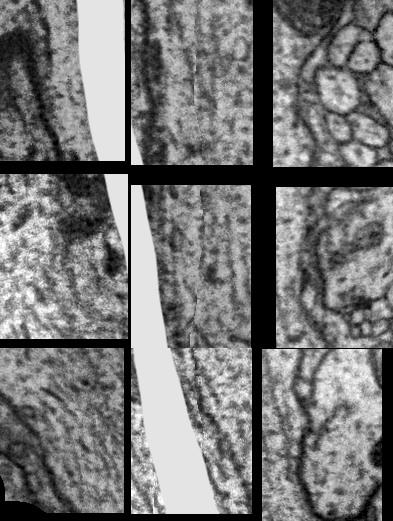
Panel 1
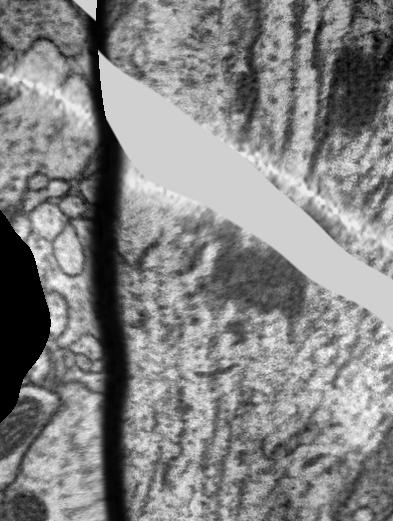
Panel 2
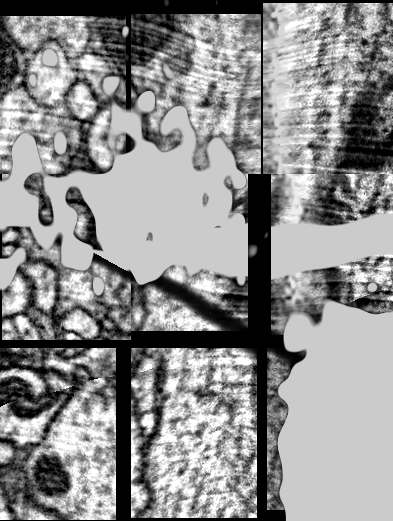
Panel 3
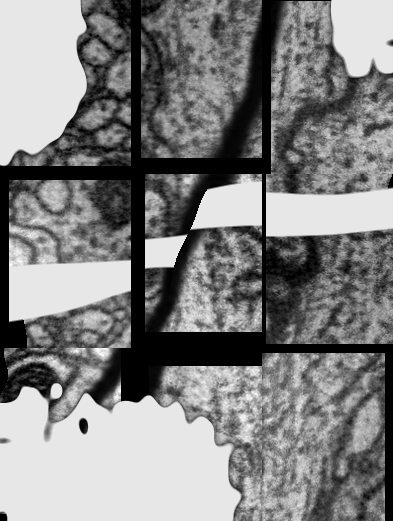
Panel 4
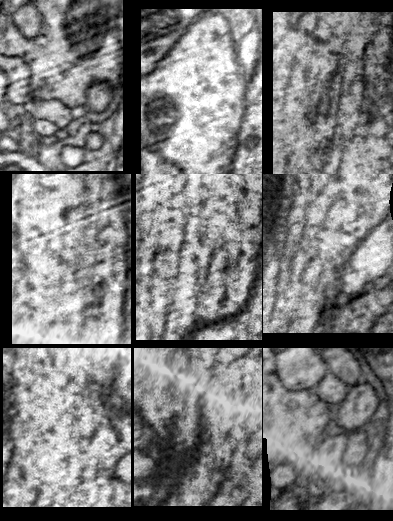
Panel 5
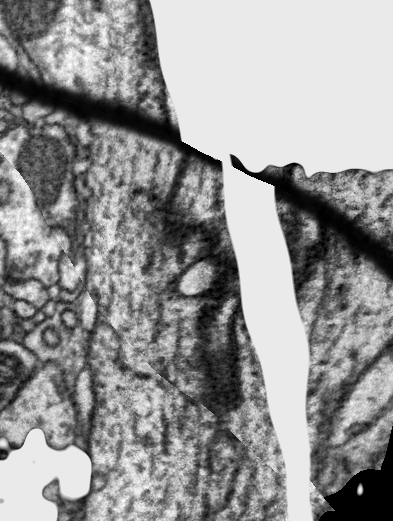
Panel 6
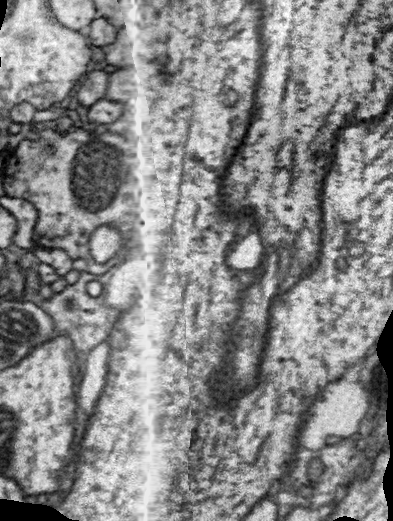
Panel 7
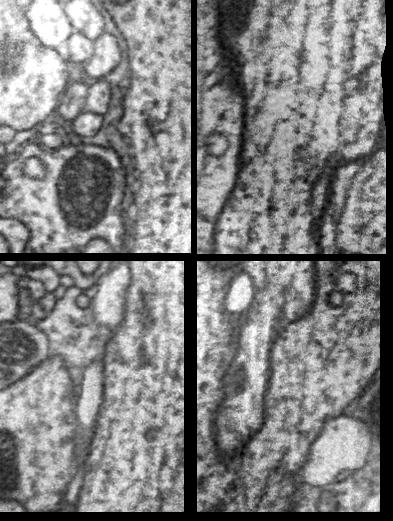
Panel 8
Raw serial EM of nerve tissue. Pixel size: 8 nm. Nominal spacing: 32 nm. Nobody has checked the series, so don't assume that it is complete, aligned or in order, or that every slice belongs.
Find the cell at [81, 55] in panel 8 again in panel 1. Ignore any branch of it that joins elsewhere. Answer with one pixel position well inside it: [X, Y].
[365, 57]

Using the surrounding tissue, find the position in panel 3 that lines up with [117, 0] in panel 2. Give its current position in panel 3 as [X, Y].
[164, 22]

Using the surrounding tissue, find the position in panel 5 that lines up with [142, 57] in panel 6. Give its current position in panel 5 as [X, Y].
[106, 206]

